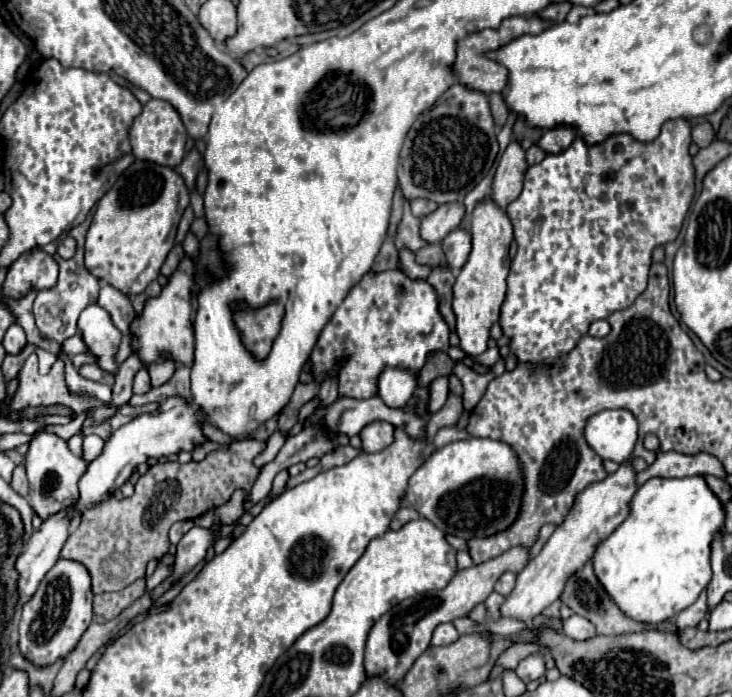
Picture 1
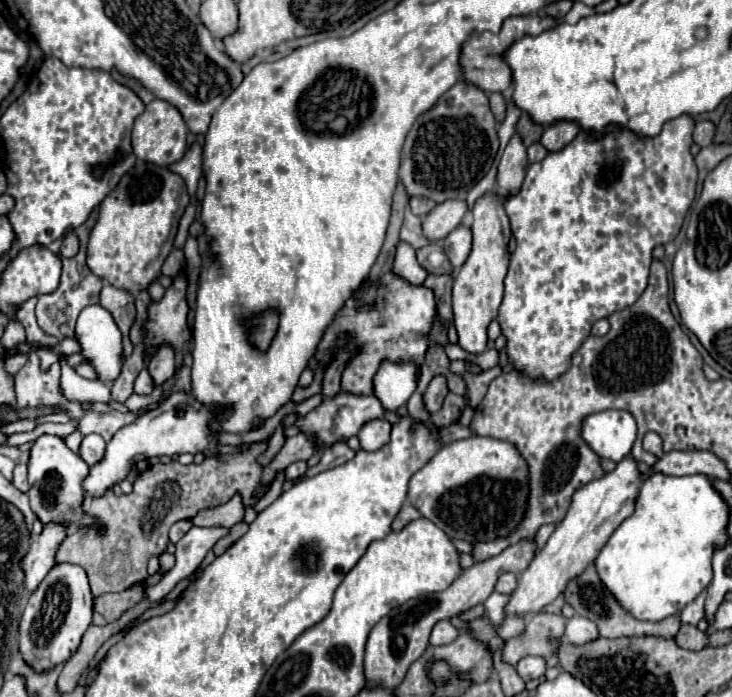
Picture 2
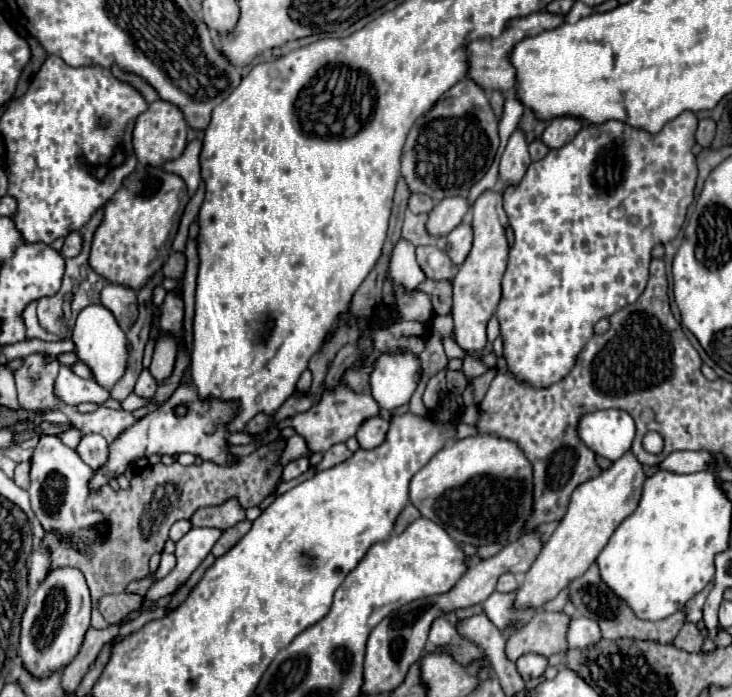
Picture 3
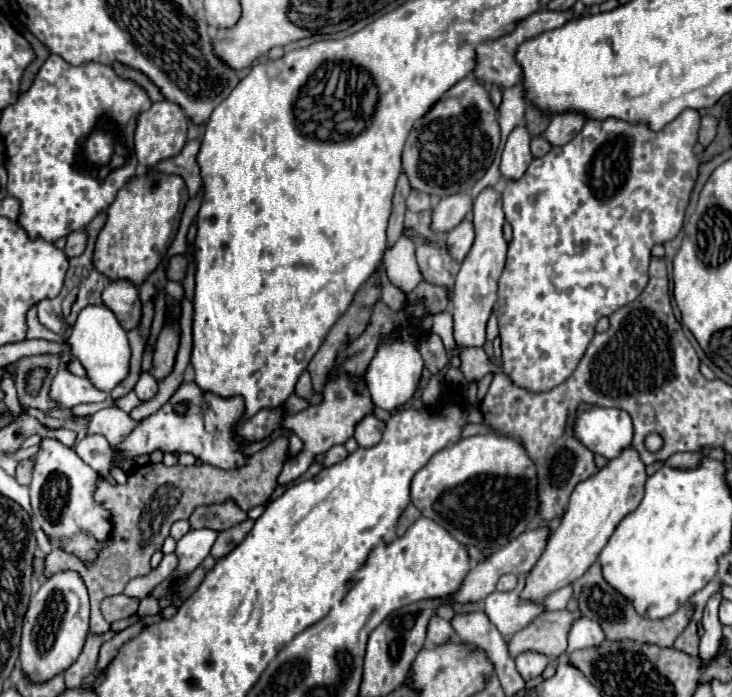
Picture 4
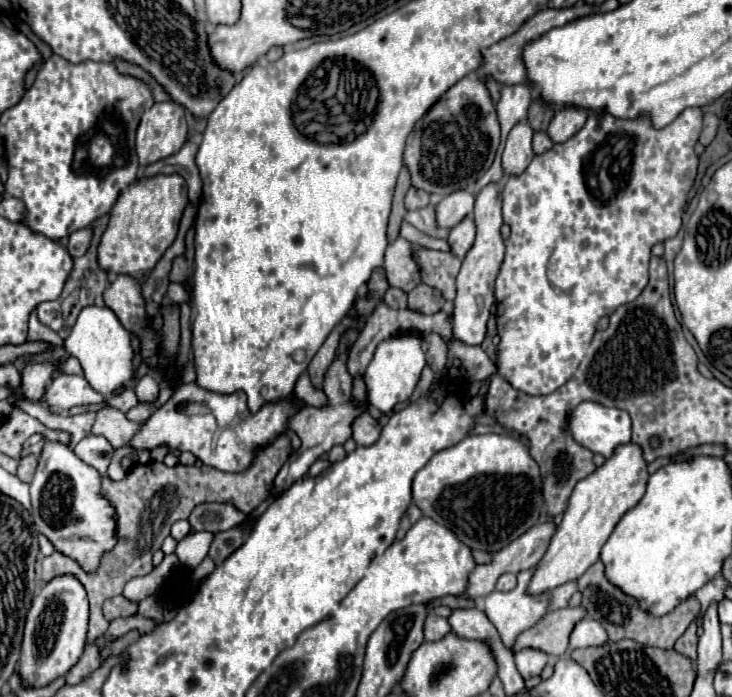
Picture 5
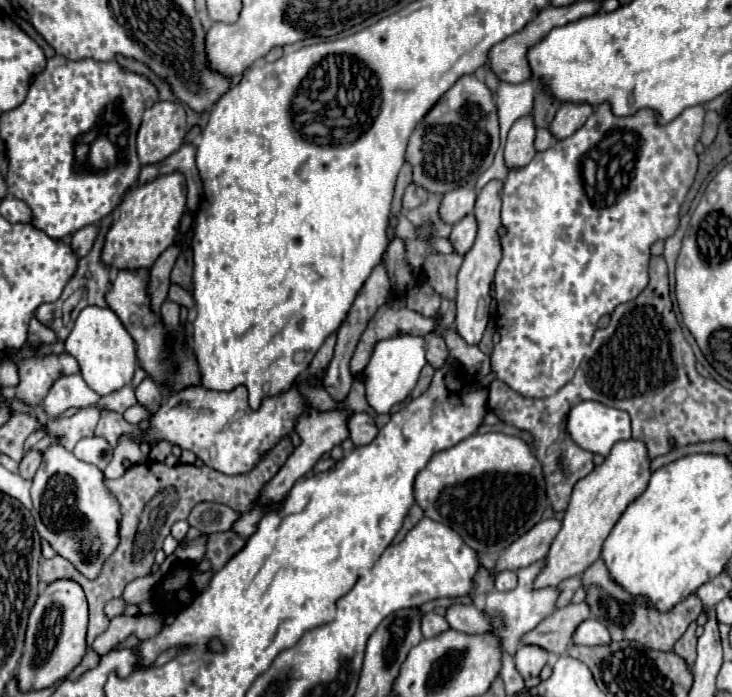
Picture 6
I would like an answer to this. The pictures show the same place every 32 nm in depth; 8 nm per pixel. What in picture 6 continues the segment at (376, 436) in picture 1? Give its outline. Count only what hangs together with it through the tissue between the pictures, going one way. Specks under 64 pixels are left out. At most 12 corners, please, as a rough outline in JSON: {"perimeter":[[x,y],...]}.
{"perimeter":[[366,412],[348,422],[356,446],[366,446],[378,436],[374,418]]}

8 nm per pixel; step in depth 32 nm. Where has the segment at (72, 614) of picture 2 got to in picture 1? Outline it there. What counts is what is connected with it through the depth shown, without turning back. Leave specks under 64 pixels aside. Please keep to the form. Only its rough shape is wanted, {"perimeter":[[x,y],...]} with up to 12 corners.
{"perimeter":[[60,558],[20,618],[20,652],[64,658],[92,622],[92,580]]}

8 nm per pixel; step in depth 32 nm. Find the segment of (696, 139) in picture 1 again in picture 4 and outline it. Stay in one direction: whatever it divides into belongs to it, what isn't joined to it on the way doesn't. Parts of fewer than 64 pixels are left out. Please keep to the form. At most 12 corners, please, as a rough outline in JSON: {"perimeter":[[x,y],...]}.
{"perimeter":[[702,118],[698,142],[706,148],[716,136],[716,118]]}

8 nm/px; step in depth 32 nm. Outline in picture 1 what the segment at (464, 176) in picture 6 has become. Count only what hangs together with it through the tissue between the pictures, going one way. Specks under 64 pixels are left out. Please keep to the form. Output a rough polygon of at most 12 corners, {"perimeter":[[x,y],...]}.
{"perimeter":[[454,84],[400,152],[408,202],[460,202],[498,142],[486,96]]}

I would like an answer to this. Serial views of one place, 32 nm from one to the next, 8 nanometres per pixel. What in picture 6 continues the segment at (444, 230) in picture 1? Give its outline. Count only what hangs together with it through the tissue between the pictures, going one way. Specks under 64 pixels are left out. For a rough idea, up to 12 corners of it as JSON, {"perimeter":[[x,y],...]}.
{"perimeter":[[470,186],[444,194],[438,216],[456,224],[474,210]]}

